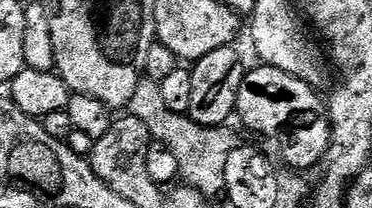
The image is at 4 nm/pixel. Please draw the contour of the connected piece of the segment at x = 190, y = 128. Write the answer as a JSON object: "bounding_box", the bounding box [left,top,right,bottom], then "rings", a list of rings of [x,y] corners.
{"bounding_box":[127,80,232,186],"rings":[[[141,80],[135,87],[135,95],[131,95],[127,113],[144,123],[154,142],[165,145],[174,153],[178,165],[185,165],[185,153],[189,153],[189,165],[185,165],[184,171],[189,173],[189,178],[184,181],[186,186],[217,185],[217,181],[225,181],[225,177],[217,177],[217,169],[225,169],[232,153],[229,150],[229,133],[203,133],[204,125],[197,125],[184,113],[173,113],[171,107],[163,103],[163,91],[158,82]]]}

